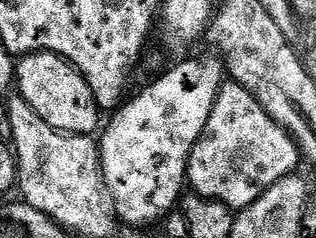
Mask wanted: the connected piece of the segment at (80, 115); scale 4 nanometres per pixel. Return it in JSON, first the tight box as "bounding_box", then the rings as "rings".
{"bounding_box":[16,52,100,137],"rings":[[[32,52],[17,61],[16,92],[57,132],[69,132],[71,136],[93,137],[99,131],[100,109],[88,82],[73,64],[64,57],[57,56],[55,52]]]}

